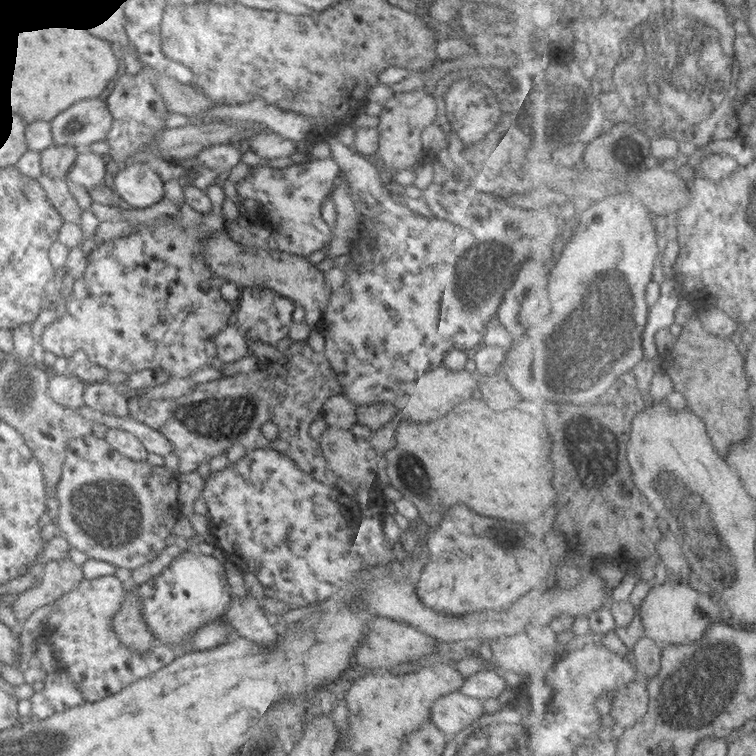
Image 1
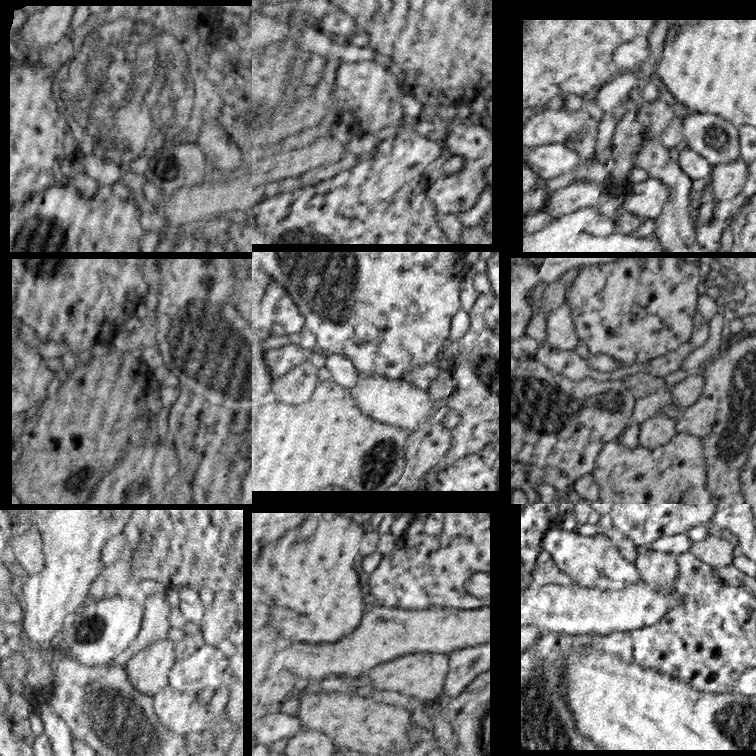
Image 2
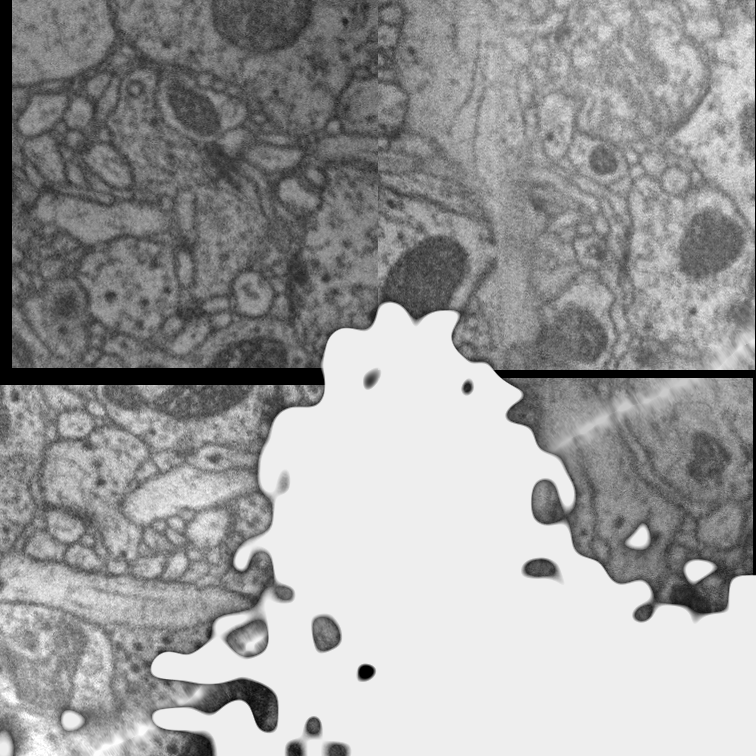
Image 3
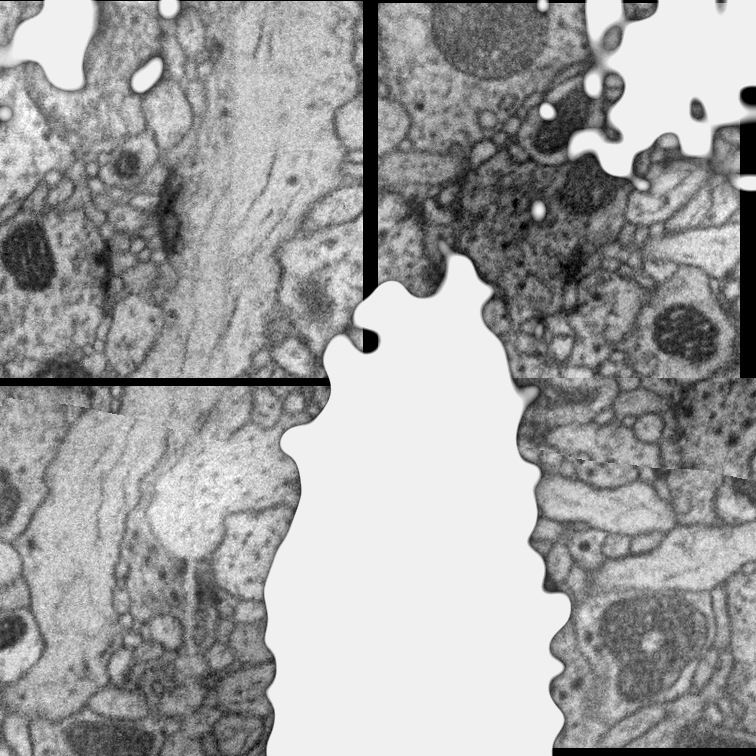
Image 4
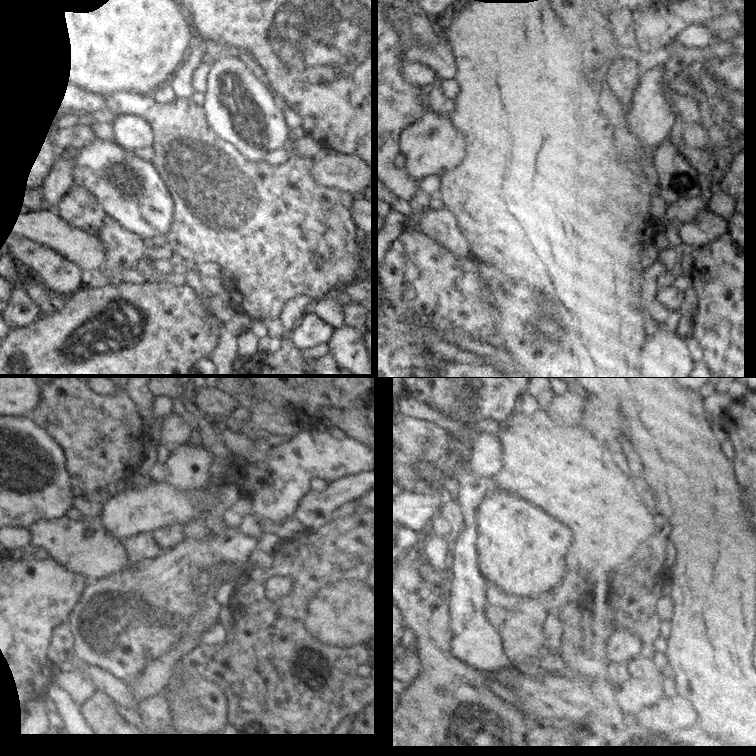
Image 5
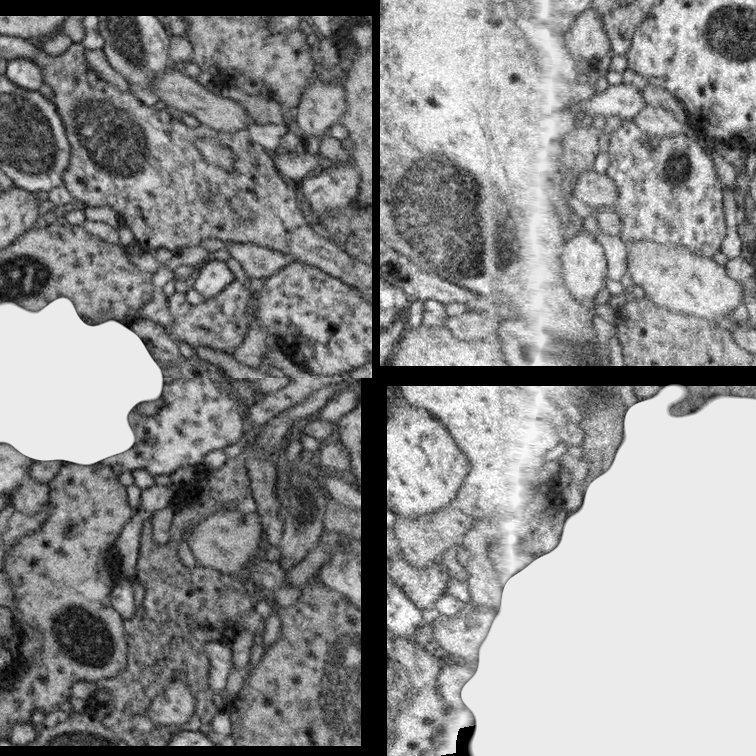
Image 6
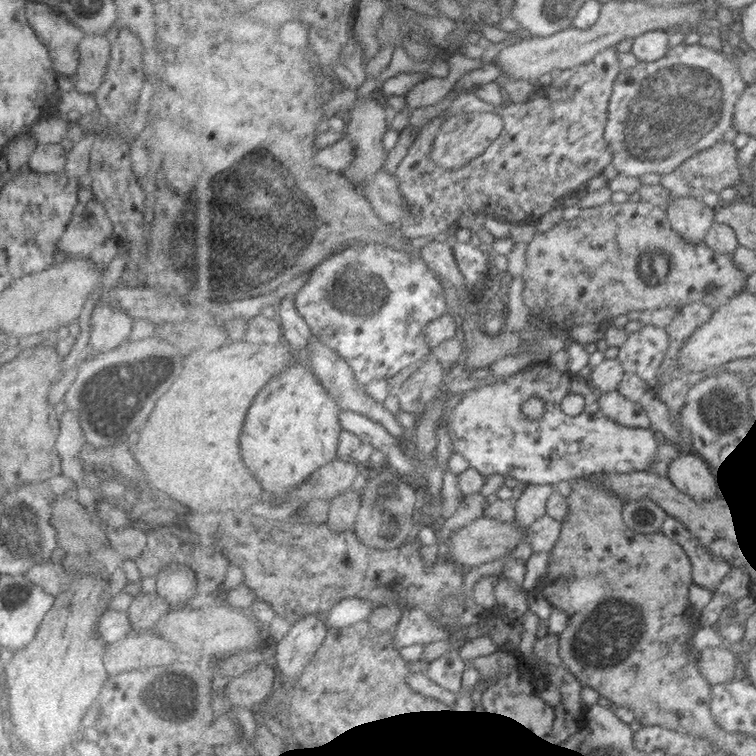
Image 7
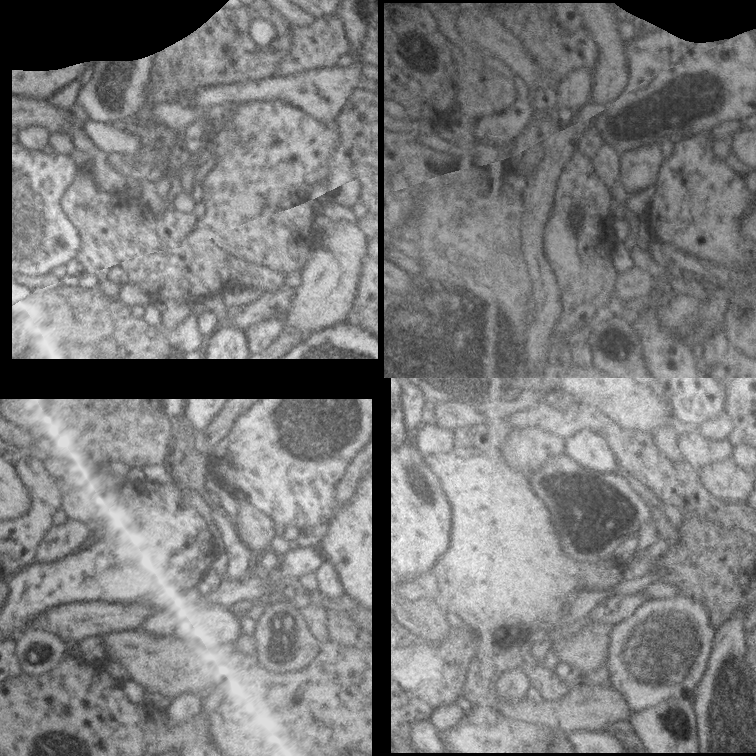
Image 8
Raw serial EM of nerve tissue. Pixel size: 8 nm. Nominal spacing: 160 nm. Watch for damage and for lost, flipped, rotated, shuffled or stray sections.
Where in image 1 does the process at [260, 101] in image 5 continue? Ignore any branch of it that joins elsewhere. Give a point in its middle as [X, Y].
[270, 145]

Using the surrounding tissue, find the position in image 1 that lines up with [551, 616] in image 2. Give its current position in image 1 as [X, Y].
[240, 634]

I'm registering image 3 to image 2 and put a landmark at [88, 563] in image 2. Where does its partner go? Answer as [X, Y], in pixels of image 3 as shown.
[682, 533]

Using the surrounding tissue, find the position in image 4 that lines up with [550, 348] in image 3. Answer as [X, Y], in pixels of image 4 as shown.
[174, 357]

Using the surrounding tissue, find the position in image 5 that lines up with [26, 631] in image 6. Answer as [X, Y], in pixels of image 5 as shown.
[128, 688]

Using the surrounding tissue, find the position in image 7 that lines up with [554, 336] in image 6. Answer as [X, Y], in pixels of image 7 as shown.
[138, 371]

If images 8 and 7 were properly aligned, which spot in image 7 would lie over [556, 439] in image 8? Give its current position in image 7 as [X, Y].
[139, 325]

